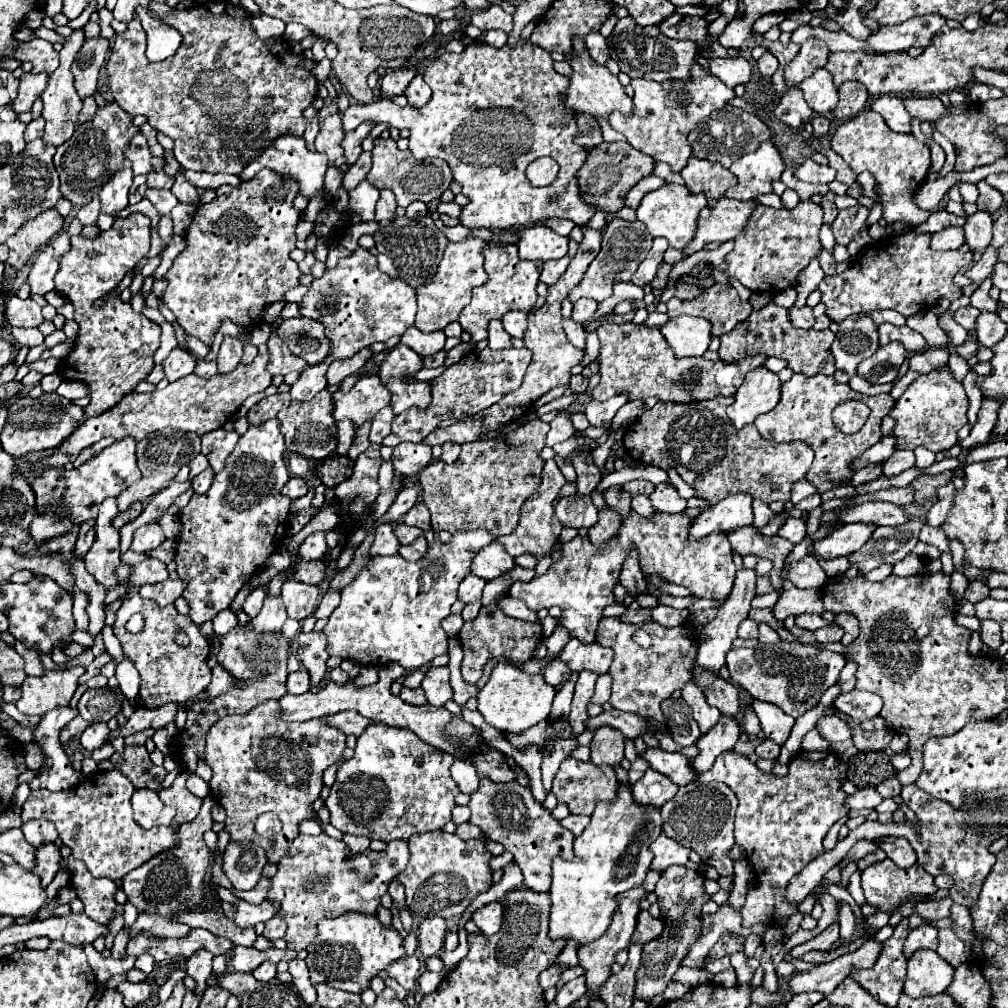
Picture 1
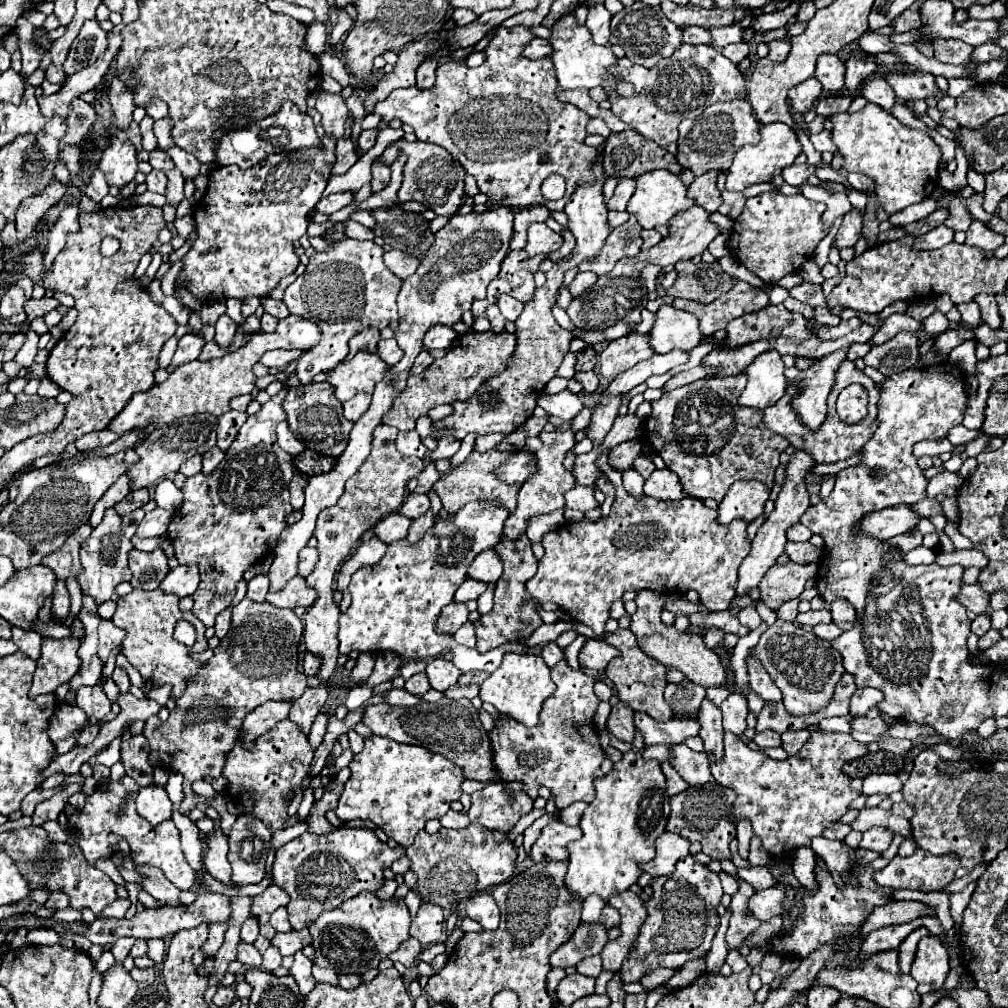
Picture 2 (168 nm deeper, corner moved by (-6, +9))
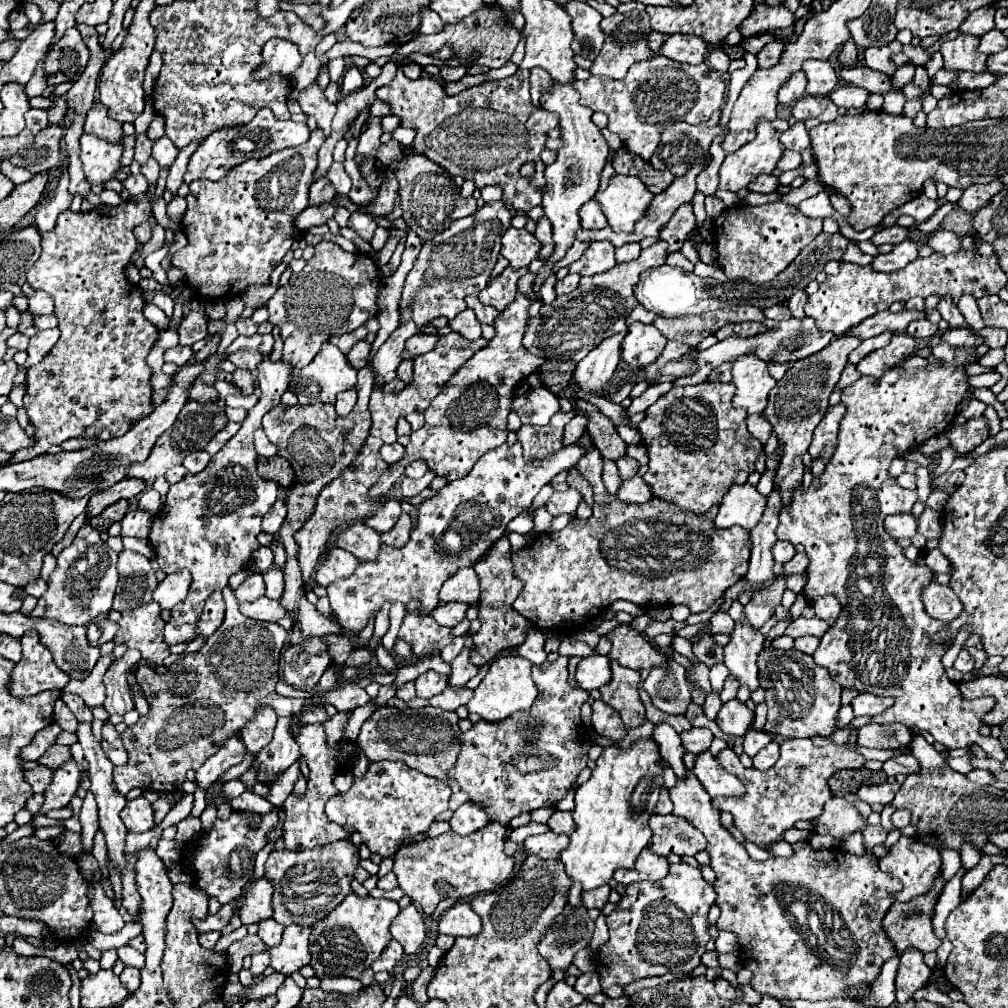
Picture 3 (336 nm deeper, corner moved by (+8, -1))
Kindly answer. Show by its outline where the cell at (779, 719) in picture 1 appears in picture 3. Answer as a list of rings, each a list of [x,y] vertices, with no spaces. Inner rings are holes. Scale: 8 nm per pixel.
[[[747,618],[739,620],[729,636],[731,642],[725,646],[725,666],[741,684],[747,684],[751,690],[757,690],[757,656],[763,650],[765,636],[757,628],[753,628]]]

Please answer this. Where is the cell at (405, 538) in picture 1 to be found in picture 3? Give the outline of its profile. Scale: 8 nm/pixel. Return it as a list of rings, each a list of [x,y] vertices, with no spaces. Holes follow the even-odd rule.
[[[353,522],[337,534],[335,546],[351,552],[357,560],[375,560],[381,540],[379,532],[373,532],[363,522]]]

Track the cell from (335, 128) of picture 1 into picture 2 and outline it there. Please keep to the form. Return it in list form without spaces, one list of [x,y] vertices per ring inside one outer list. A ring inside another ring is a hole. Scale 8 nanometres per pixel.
[[[323,94],[317,98],[317,112],[321,114],[321,124],[325,134],[333,140],[339,140],[345,134],[345,122],[349,118],[349,110],[339,94]]]

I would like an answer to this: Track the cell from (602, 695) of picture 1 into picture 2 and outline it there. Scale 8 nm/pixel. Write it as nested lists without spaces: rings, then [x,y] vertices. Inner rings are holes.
[[[559,662],[551,670],[551,680],[557,690],[543,704],[537,726],[527,728],[505,716],[495,722],[495,730],[489,734],[493,762],[503,780],[523,782],[533,800],[537,798],[537,788],[547,786],[557,796],[557,808],[565,808],[573,802],[589,804],[595,798],[595,778],[605,776],[601,770],[605,754],[593,730],[593,714],[601,702],[593,692],[595,678],[587,676],[583,670],[571,670],[567,662]]]

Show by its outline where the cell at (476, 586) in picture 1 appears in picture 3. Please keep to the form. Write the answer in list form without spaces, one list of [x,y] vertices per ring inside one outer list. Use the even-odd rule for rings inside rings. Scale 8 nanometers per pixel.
[[[449,602],[449,604],[443,604],[443,606],[437,606],[435,612],[431,614],[435,618],[437,624],[445,626],[445,628],[453,628],[457,626],[463,618],[465,618],[465,612],[467,612],[467,604],[461,604],[461,602]]]

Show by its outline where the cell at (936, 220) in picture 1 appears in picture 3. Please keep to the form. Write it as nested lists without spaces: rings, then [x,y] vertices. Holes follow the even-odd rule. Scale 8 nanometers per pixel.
[[[891,226],[891,228],[881,228],[881,230],[877,230],[875,236],[871,238],[871,242],[873,242],[875,246],[885,244],[885,242],[887,242],[887,244],[899,244],[899,242],[907,240],[907,236],[909,236],[909,230],[907,230],[907,228]]]

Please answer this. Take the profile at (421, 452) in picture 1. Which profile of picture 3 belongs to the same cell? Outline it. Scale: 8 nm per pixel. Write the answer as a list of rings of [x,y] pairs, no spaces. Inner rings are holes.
[[[395,442],[395,444],[391,444],[391,446],[385,444],[385,446],[381,448],[381,458],[383,458],[387,464],[397,462],[403,454],[405,454],[405,448],[403,448],[399,442]]]

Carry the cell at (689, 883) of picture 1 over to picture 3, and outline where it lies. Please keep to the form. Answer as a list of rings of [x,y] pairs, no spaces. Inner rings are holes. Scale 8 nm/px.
[[[685,862],[671,864],[669,874],[657,882],[637,882],[625,888],[625,894],[617,902],[617,908],[607,916],[609,940],[595,954],[595,968],[601,980],[601,988],[609,988],[613,984],[627,986],[635,980],[649,976],[663,976],[673,972],[675,976],[689,974],[701,964],[701,956],[705,954],[705,944],[709,942],[709,924],[707,914],[715,904],[715,890],[709,882],[703,880],[701,870],[693,868]]]

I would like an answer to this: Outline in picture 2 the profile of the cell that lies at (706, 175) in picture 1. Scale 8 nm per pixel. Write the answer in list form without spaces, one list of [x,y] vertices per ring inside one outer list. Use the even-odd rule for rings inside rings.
[[[715,170],[705,172],[703,176],[697,176],[687,190],[687,196],[693,198],[695,204],[703,206],[709,212],[717,212],[717,208],[723,204],[721,192],[717,188],[717,176],[719,176],[719,172],[715,172]]]

